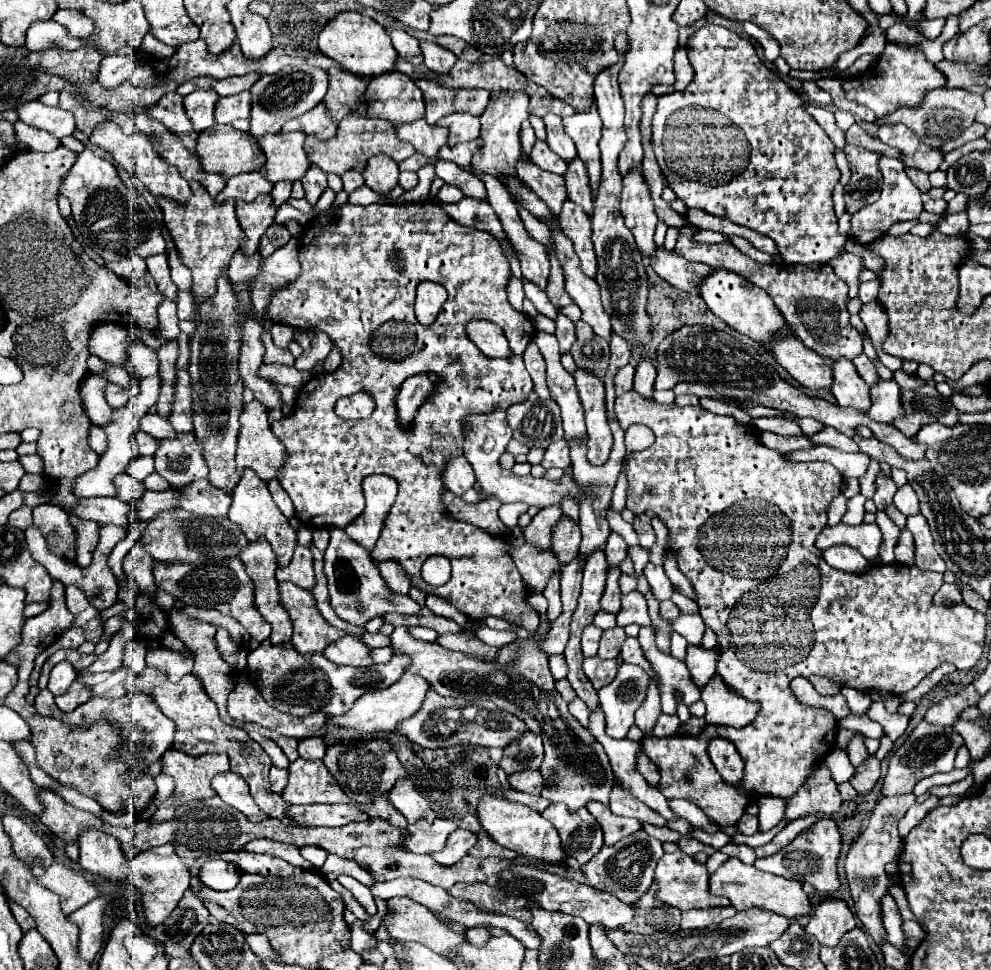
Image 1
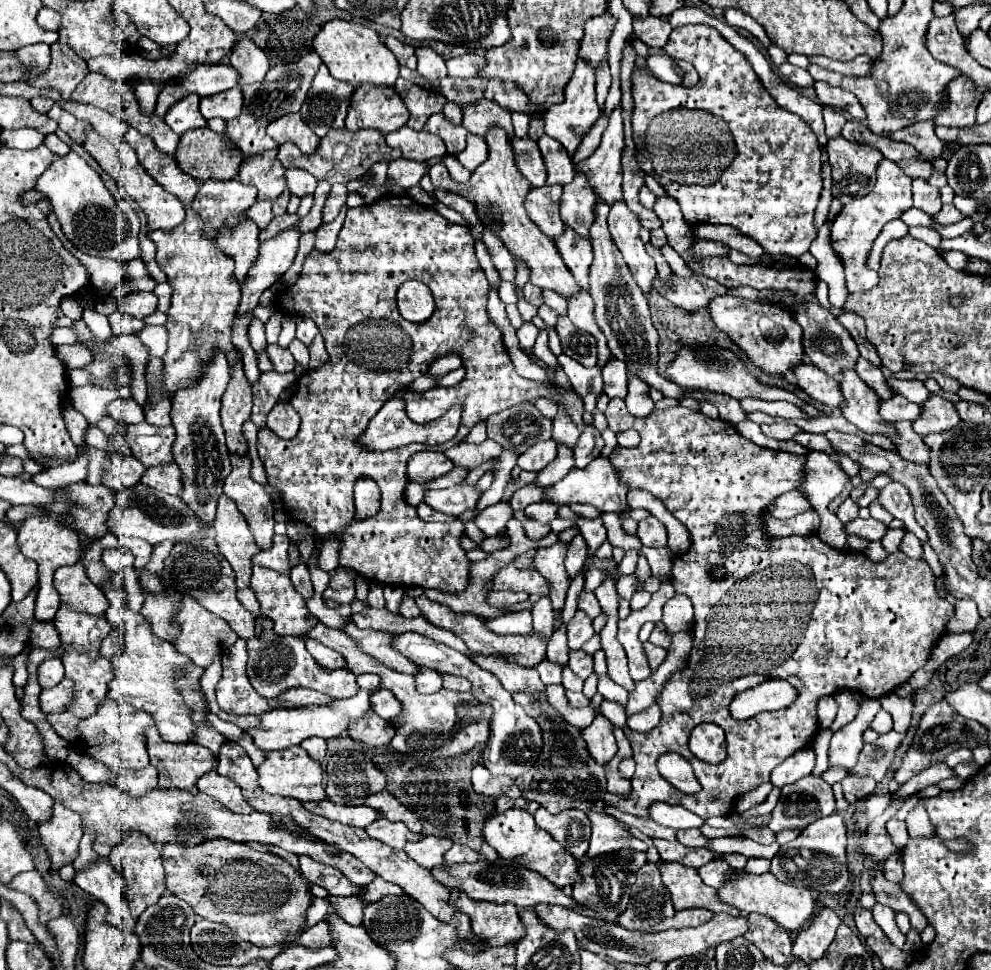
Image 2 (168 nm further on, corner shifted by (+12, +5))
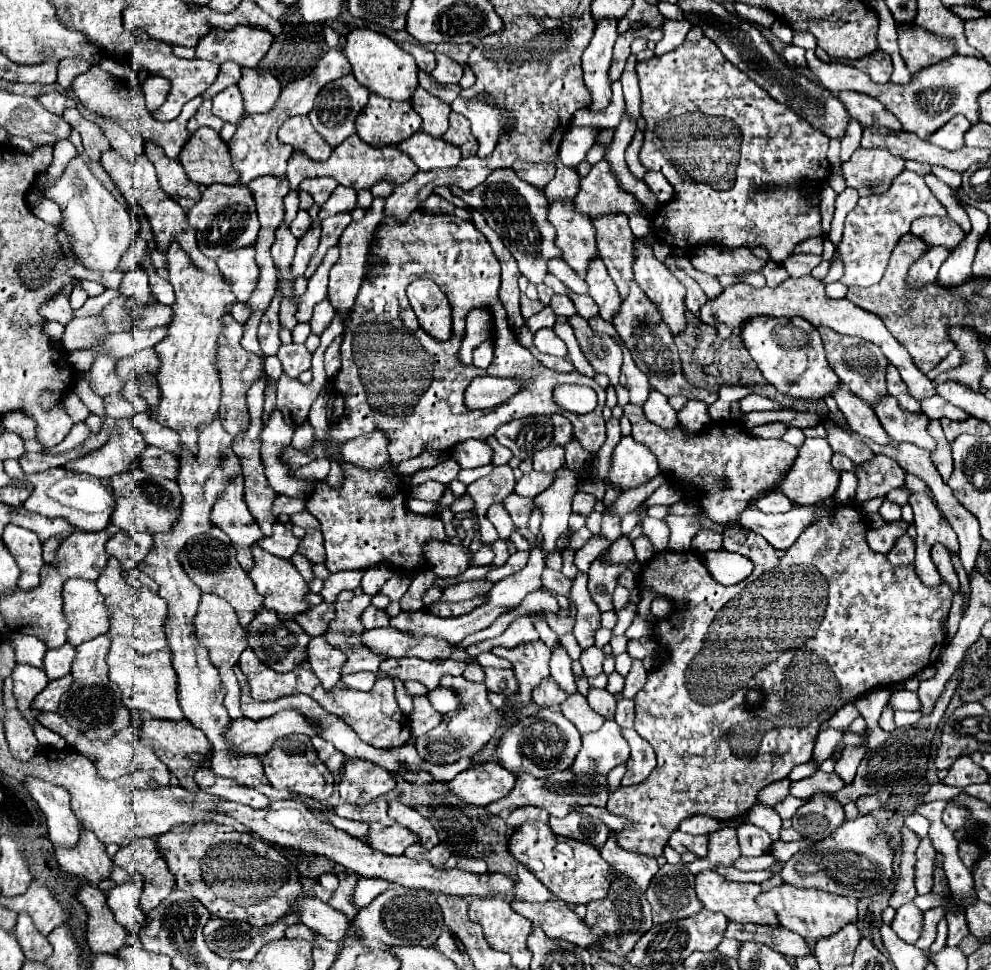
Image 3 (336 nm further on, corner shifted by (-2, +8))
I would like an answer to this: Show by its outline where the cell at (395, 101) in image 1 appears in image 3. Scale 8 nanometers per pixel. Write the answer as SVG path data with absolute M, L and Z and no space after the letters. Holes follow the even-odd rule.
M371 93L359 119L355 119L359 137L371 145L399 143L419 127L421 119L409 101L393 101L375 93Z

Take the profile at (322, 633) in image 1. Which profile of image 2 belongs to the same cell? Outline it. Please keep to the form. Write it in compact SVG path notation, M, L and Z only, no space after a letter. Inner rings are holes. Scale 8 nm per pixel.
M253 564L253 574L251 574L251 590L257 596L257 602L261 606L261 616L267 616L273 620L273 630L279 636L305 636L315 624L317 618L307 610L305 600L301 598L301 594L295 590L295 586L291 584L289 576L285 574L277 574L275 570L269 568L261 568L257 564Z

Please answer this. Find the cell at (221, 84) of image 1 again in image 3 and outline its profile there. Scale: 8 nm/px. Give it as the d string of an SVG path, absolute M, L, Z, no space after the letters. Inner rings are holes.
M225 61L225 63L221 65L221 71L219 71L215 83L205 91L205 97L215 97L219 91L223 91L223 89L227 89L227 87L231 87L231 85L237 85L239 77L241 77L241 67L239 67L237 63Z

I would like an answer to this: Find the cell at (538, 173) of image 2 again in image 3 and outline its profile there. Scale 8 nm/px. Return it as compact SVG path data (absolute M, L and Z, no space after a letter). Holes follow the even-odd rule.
M517 159L513 163L513 169L521 179L525 179L527 183L531 183L531 185L535 185L539 189L543 189L555 175L555 163L551 163L551 161L529 163L529 161Z

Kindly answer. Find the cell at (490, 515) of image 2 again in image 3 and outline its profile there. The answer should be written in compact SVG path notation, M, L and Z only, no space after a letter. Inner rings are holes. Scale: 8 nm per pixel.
M497 539L495 545L493 545L493 551L495 551L495 559L493 559L493 565L503 565L507 559L509 559L509 543L503 541L503 539Z

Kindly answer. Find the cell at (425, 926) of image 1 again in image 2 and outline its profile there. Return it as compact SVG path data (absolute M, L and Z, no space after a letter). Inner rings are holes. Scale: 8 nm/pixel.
M327 896L327 900L329 900L329 906L333 906L341 918L345 918L345 922L349 922L353 926L361 924L363 908L367 902L363 902L359 896L347 896L347 898Z

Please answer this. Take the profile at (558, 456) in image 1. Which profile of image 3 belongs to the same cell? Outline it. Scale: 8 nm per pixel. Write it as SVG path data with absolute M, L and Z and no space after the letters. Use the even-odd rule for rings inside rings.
M549 445L543 451L533 455L533 469L535 471L557 471L565 465L565 449L559 445Z

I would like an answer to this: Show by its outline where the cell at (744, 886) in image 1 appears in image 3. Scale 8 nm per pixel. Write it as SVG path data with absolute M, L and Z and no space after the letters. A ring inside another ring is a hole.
M781 883L779 887L773 887L769 891L761 891L755 897L755 903L761 907L771 907L777 913L777 919L783 927L799 933L805 939L821 939L827 935L833 935L847 923L857 921L857 907L855 899L833 895L821 889L799 889L789 883Z

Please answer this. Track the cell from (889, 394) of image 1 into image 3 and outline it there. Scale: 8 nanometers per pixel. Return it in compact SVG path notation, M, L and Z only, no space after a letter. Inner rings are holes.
M927 397L921 401L921 415L927 415L929 419L955 419L955 421L963 421L969 415L965 411L961 411L959 407L947 403L943 397Z

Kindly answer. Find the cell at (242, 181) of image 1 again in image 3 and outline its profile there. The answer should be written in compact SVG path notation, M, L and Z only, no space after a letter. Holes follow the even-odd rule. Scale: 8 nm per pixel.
M209 185L199 203L195 203L187 211L189 223L197 229L197 243L203 255L209 259L217 259L223 251L239 249L245 245L253 245L259 231L259 221L255 215L255 199L245 185Z

